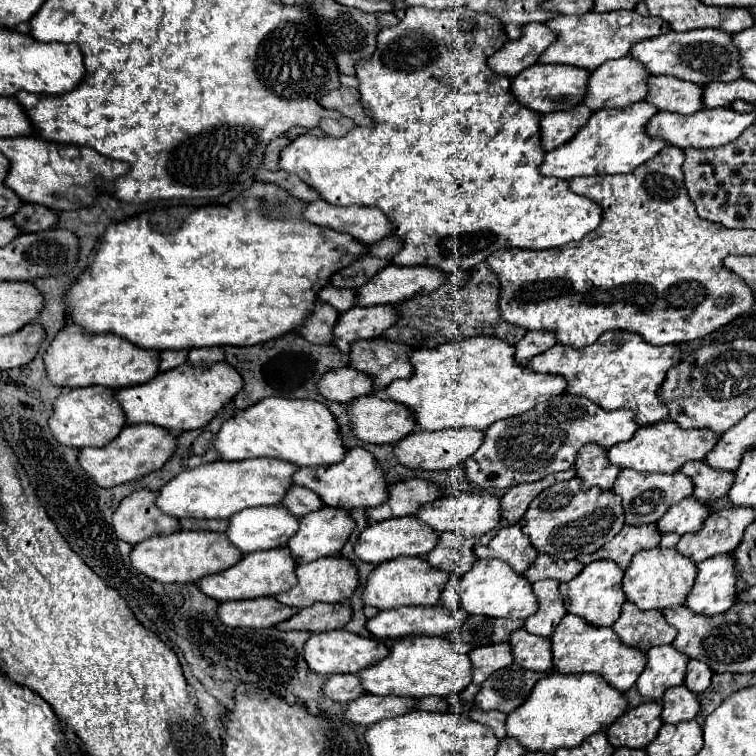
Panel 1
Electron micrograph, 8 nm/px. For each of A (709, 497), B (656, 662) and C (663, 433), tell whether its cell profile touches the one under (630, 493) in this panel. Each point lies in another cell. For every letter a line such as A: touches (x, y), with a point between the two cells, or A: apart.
A: touches (689, 479)
B: apart
C: touches (649, 472)

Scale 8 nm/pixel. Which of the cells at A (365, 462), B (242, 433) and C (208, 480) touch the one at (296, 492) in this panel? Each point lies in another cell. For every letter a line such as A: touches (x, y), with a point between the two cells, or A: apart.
A: touches (310, 490)
B: apart
C: touches (286, 492)

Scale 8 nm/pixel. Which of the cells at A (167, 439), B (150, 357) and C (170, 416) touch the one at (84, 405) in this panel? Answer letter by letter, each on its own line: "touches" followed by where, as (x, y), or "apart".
A: touches (105, 444)
B: touches (89, 386)
C: touches (120, 406)

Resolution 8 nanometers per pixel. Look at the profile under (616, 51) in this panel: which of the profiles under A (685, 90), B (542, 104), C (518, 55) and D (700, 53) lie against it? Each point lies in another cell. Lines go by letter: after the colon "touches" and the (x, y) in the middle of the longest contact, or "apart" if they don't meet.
A: apart
B: touches (564, 65)
C: touches (551, 42)
D: touches (646, 38)

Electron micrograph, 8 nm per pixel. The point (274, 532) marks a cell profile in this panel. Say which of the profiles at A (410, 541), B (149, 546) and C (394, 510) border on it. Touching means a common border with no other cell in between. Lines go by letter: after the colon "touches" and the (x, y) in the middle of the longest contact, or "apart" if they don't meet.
A: apart
B: touches (232, 543)
C: apart

